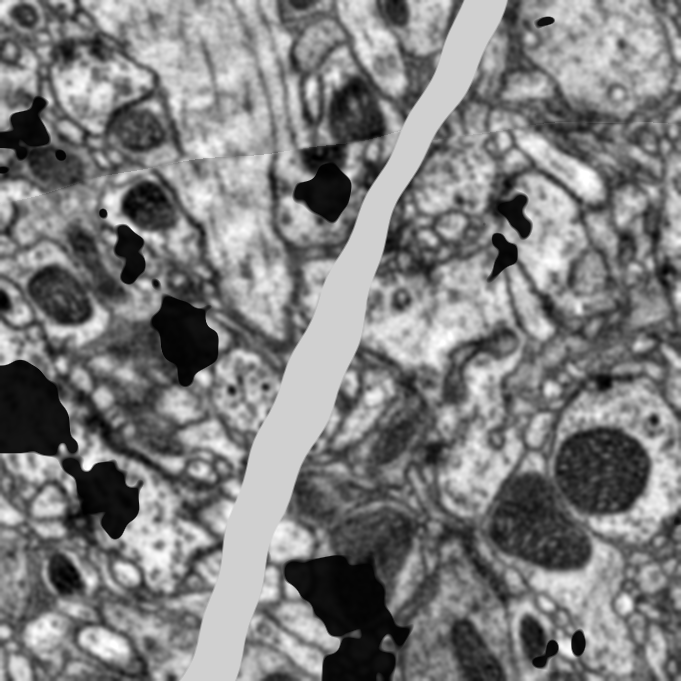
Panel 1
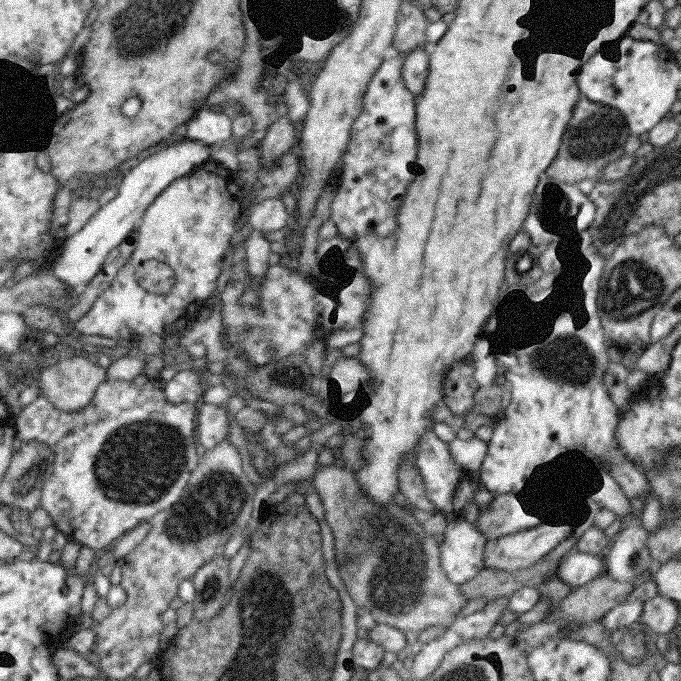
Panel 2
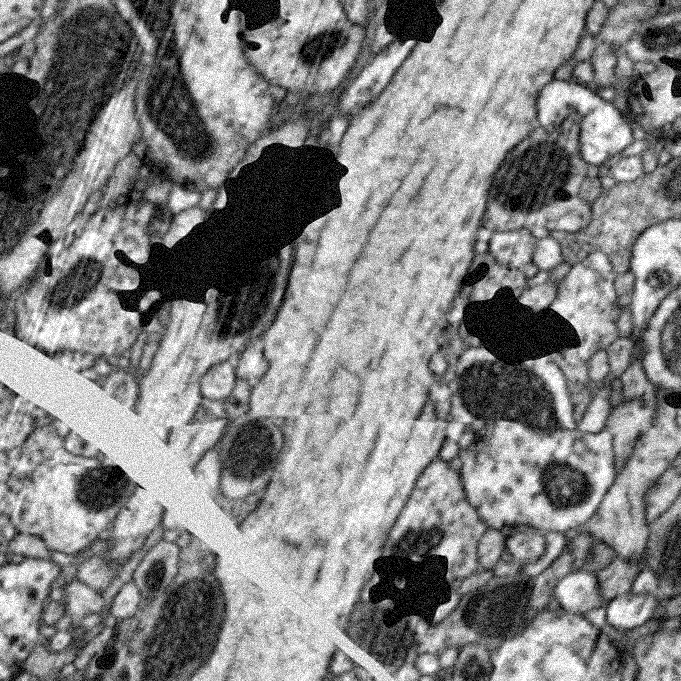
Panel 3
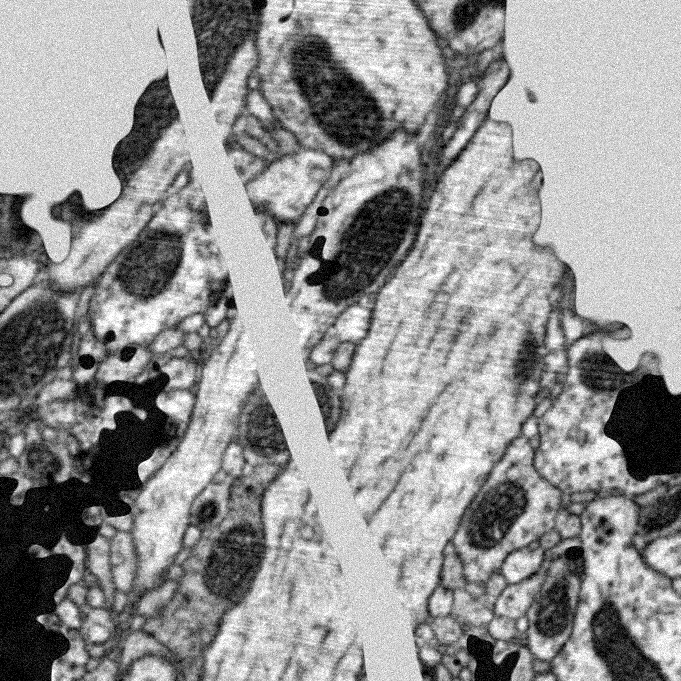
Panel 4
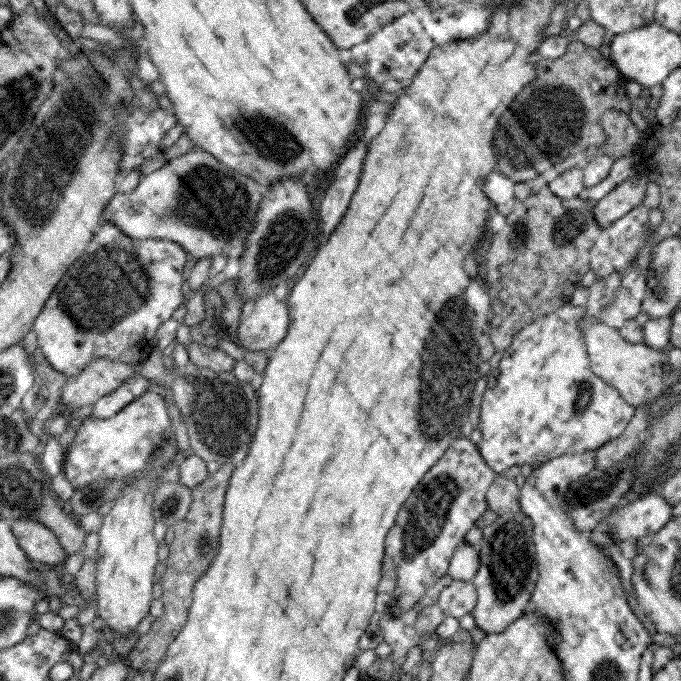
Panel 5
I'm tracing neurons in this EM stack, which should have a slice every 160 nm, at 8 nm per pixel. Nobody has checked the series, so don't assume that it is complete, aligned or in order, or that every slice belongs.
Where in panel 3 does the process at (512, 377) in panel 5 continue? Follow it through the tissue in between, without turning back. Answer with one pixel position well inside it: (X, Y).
(519, 469)

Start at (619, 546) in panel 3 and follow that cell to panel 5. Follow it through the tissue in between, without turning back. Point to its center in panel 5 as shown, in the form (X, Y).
(637, 372)

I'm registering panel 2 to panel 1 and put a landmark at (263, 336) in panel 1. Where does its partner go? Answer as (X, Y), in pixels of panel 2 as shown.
(431, 341)

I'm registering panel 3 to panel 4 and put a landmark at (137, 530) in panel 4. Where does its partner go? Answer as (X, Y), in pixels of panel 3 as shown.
(83, 587)

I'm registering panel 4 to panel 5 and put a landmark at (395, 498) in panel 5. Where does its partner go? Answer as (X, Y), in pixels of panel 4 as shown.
(458, 502)

